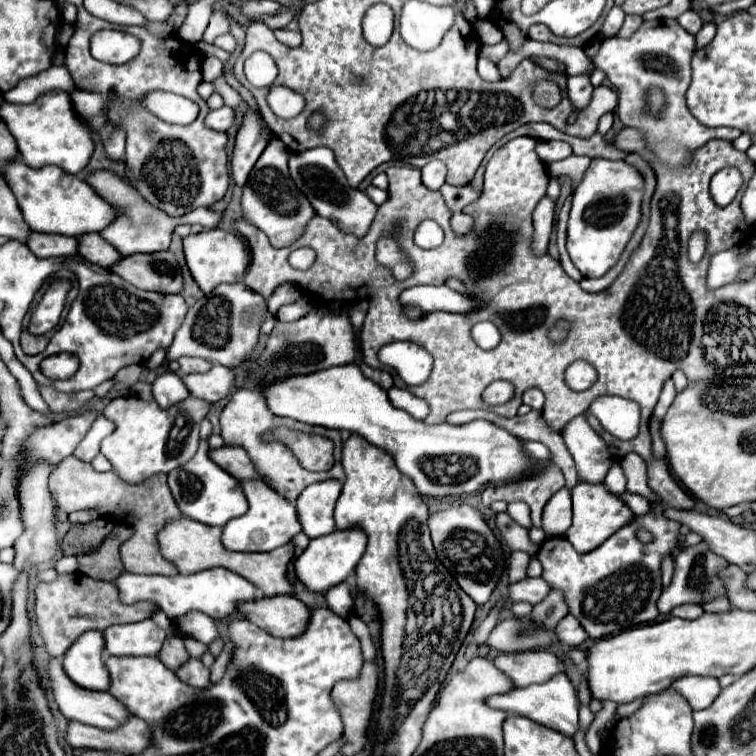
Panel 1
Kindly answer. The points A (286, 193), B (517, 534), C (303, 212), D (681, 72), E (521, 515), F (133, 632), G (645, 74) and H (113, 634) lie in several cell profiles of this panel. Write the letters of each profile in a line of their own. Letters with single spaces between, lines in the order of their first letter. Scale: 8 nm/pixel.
A C
B
D G
E
F H

